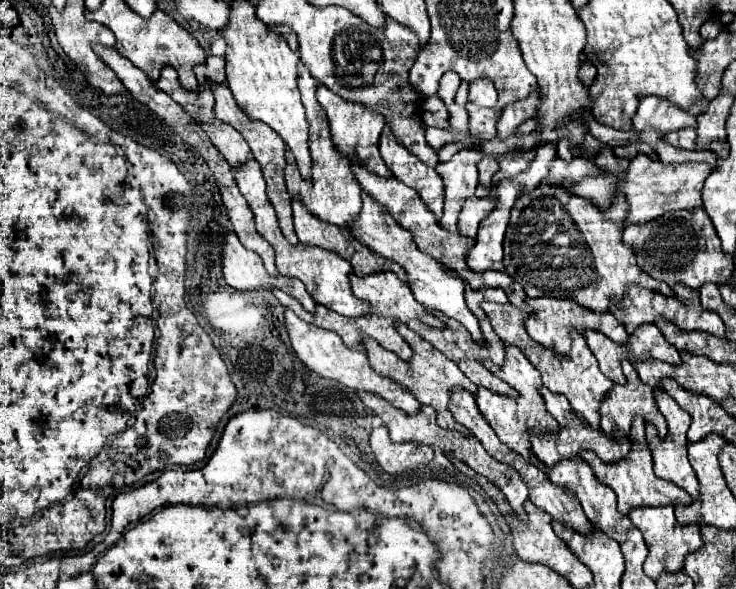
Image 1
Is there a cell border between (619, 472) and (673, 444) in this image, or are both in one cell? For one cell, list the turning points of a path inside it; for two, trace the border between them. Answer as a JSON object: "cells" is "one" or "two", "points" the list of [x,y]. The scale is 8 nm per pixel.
{"cells":"two","points":[[647,424],[645,426],[645,434],[648,447],[652,452],[654,473],[660,479],[665,479],[681,487],[681,490],[687,491],[691,497]]}

